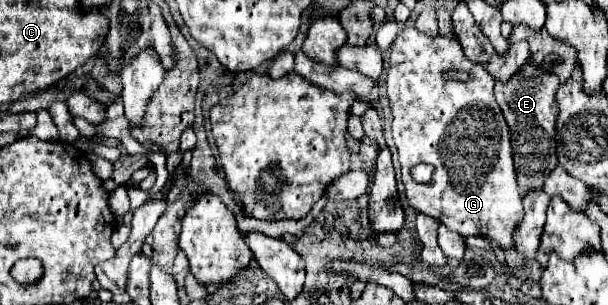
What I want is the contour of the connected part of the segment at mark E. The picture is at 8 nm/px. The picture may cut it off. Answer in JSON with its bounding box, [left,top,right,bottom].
[496,62,560,196]

